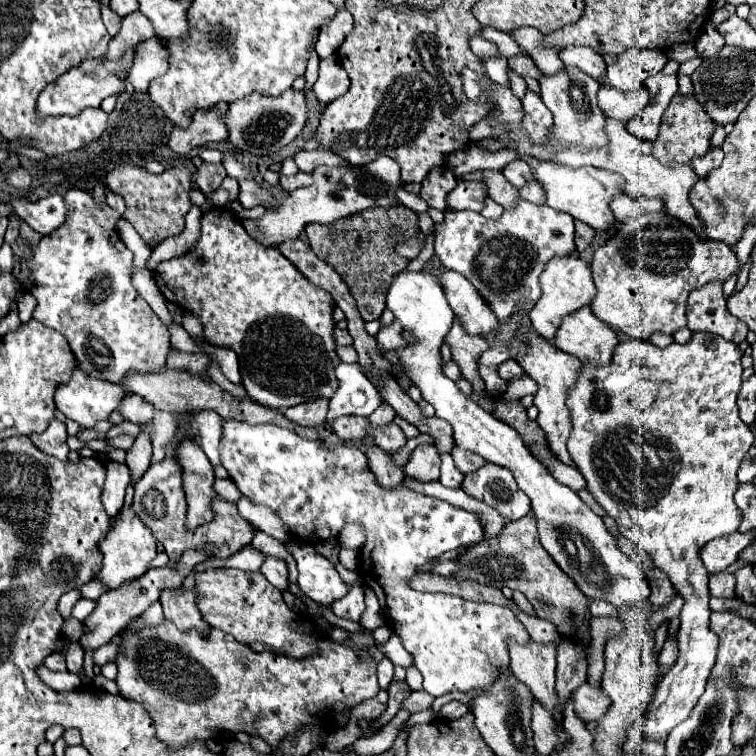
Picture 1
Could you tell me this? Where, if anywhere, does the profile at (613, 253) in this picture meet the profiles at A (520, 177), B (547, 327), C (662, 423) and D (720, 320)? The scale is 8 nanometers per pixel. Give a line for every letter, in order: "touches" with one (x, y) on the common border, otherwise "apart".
A: apart
B: touches (593, 282)
C: touches (638, 339)
D: touches (694, 290)

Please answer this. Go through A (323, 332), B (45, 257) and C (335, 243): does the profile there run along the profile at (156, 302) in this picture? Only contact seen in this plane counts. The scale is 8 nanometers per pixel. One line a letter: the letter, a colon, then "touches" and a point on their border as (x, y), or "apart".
A: touches (158, 288)
B: touches (146, 300)
C: apart

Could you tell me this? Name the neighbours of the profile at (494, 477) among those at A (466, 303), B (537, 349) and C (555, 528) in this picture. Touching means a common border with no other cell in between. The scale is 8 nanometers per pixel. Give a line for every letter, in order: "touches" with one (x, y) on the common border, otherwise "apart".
A: apart
B: apart
C: touches (514, 481)

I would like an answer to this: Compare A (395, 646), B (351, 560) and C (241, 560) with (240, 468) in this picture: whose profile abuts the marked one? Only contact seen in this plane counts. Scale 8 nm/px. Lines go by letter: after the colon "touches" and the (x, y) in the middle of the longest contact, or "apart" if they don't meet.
A: touches (403, 645)
B: touches (359, 558)
C: apart

